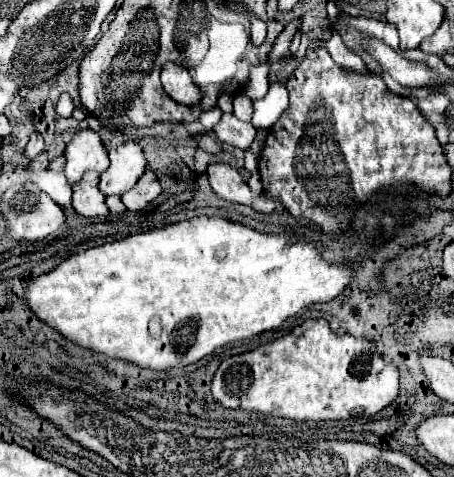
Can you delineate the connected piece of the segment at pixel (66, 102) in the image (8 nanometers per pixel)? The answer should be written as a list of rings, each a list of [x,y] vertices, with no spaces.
[[[62,92],[60,94],[60,98],[58,98],[58,102],[56,102],[56,114],[58,116],[62,116],[62,118],[70,118],[72,116],[72,112],[74,112],[74,100],[72,100],[72,96],[68,94],[68,92]]]

